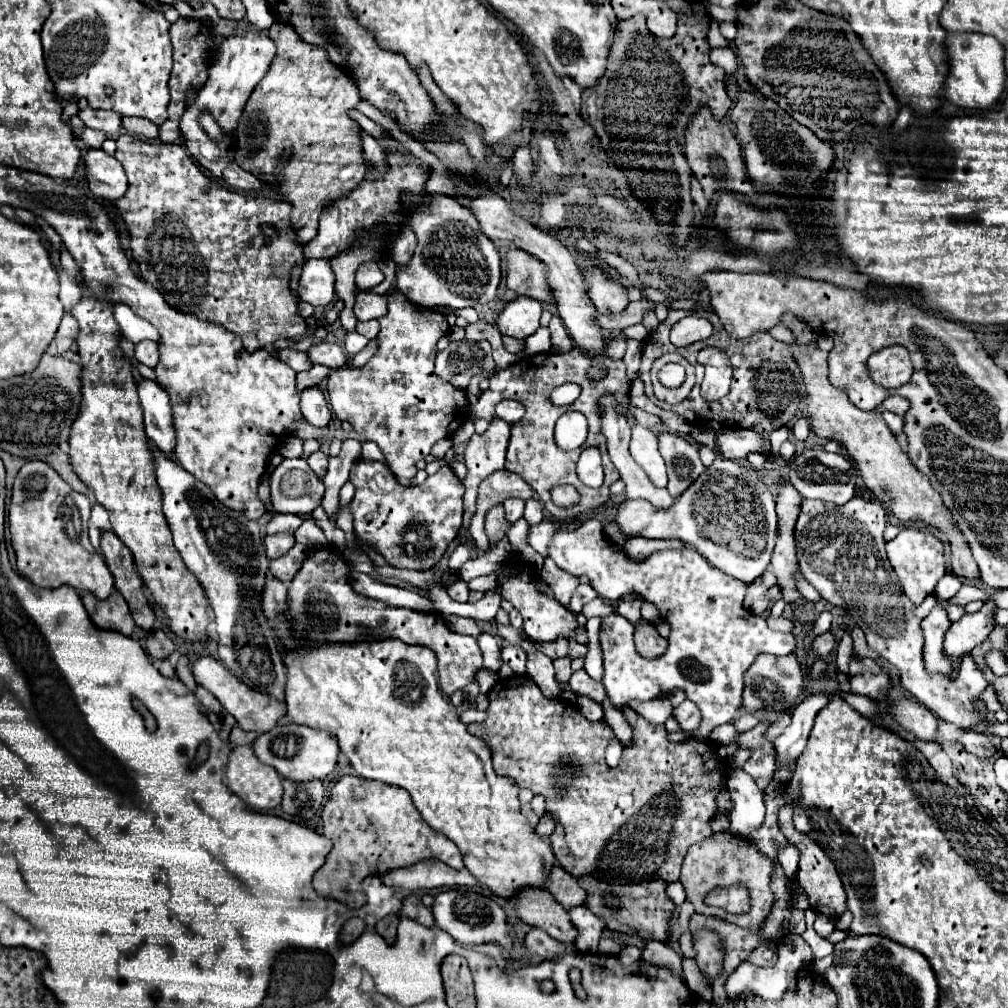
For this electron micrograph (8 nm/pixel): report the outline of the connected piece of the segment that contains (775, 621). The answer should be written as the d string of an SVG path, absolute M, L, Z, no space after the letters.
M768 616L766 624L770 630L780 630L780 632L792 632L792 622L786 618L776 618L776 616Z

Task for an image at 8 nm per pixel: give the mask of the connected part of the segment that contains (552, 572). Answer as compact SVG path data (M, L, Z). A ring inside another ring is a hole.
M546 558L546 564L540 572L540 576L548 582L548 586L552 588L554 592L554 598L562 604L562 606L568 606L576 586L578 586L578 580L576 576L568 574L568 572L562 572L550 558Z

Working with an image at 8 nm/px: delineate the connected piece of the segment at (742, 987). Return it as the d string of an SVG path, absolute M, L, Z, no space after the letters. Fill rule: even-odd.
M788 934L784 936L784 940L778 944L778 960L774 966L768 966L768 968L758 968L758 966L752 966L748 962L742 962L728 978L726 982L726 994L728 998L736 998L736 996L742 996L742 994L758 994L762 998L768 998L768 1000L778 1000L782 998L782 994L786 990L795 990L796 988L796 972L804 966L810 964L810 946L804 942L802 936L798 934Z

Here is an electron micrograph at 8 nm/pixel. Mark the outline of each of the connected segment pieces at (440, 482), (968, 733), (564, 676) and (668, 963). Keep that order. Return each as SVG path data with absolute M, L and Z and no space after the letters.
M356 460L350 472L350 482L354 484L354 500L350 504L350 510L354 514L354 534L362 538L368 546L372 546L376 552L380 552L386 562L394 568L406 568L406 570L428 570L440 562L450 542L460 532L460 506L464 496L464 484L454 476L452 468L448 464L442 464L440 470L434 476L428 476L424 484L420 486L400 486L396 478L392 476L390 468L384 462L378 460Z
M964 730L962 732L962 738L960 738L962 746L978 756L978 758L984 758L984 760L990 760L992 756L998 754L998 740L986 732L974 732L974 730Z
M568 656L554 660L554 668L556 668L556 680L558 680L560 684L566 684L566 682L570 680L570 676L572 676L570 662L572 662L572 660L570 660Z
M646 940L646 948L642 950L642 960L660 968L670 970L672 976L684 980L684 972L682 972L682 958L666 944L662 942L652 942Z

